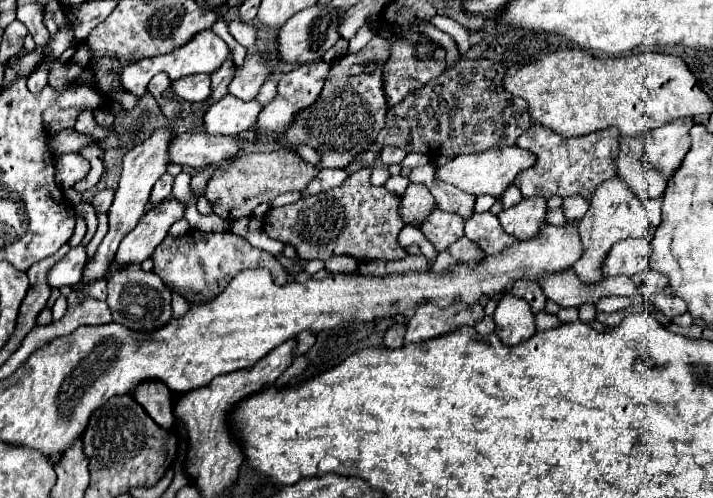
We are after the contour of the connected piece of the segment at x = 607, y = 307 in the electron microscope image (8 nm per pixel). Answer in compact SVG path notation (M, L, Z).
M606 297L606 299L600 299L600 301L596 303L596 309L598 309L598 311L608 311L608 313L612 313L612 311L620 311L620 309L632 305L632 301L634 301L632 297Z

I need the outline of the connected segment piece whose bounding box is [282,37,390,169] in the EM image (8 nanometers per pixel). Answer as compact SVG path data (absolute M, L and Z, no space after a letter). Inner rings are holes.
M372 37L372 41L358 53L344 55L336 67L332 67L324 89L320 93L320 99L304 109L288 133L282 137L284 145L298 145L306 143L312 145L322 153L322 161L318 167L332 167L332 169L346 169L354 155L366 151L372 147L374 137L384 127L384 113L388 109L384 93L382 93L382 63L390 55L390 45L382 37ZM378 59L378 67L374 71L366 69L364 73L352 75L350 65L352 63L368 63Z

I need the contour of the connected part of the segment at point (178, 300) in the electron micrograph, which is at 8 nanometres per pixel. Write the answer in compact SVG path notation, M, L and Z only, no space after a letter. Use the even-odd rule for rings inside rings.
M172 291L172 309L174 309L174 315L178 317L180 313L186 313L186 309L190 309L190 303L184 295L180 295L178 291Z

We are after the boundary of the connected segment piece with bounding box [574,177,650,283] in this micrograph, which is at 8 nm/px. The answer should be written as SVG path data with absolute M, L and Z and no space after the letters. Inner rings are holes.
M620 177L608 179L602 183L602 187L596 189L588 213L578 221L578 237L582 243L582 257L574 263L576 275L582 279L582 283L600 283L604 279L602 275L602 263L606 261L606 255L610 247L616 241L630 239L632 235L642 237L648 229L648 215L642 203L632 195L632 191L622 183Z

